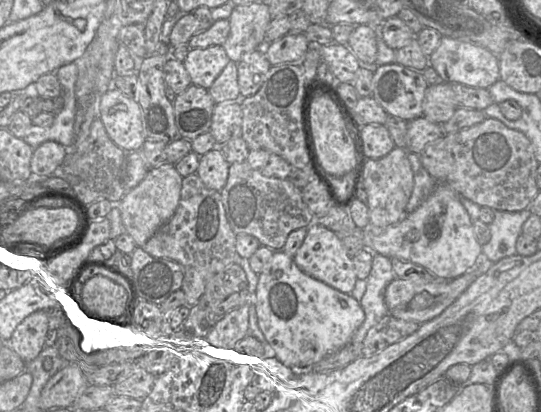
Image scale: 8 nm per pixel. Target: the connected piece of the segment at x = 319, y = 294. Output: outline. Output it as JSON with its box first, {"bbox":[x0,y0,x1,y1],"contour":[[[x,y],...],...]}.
{"bbox":[253,251,365,376],"contour":[[[274,251],[270,261],[258,275],[253,304],[259,329],[270,345],[271,356],[292,368],[295,376],[311,373],[316,363],[347,346],[365,320],[365,313],[354,297],[304,273],[293,261],[293,257],[283,251]]]}

